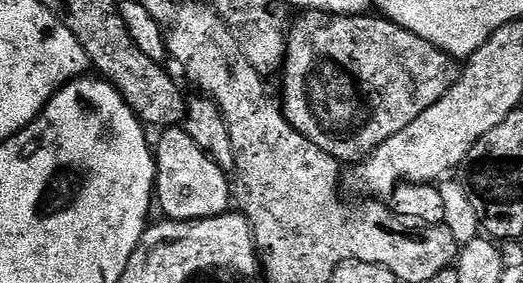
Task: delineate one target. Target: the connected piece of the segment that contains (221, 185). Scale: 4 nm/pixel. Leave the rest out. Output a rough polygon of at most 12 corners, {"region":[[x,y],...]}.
{"region":[[186,134],[156,138],[156,206],[171,222],[227,213],[232,182]]}

